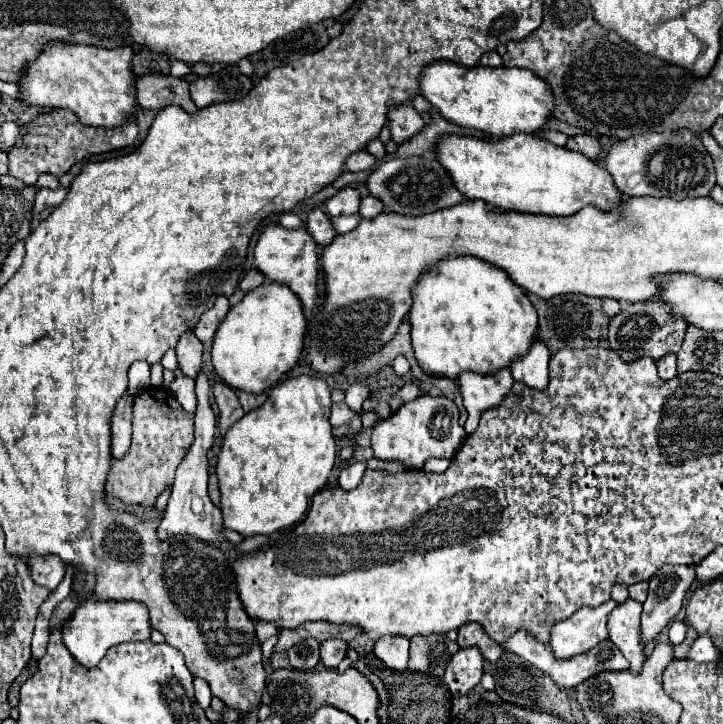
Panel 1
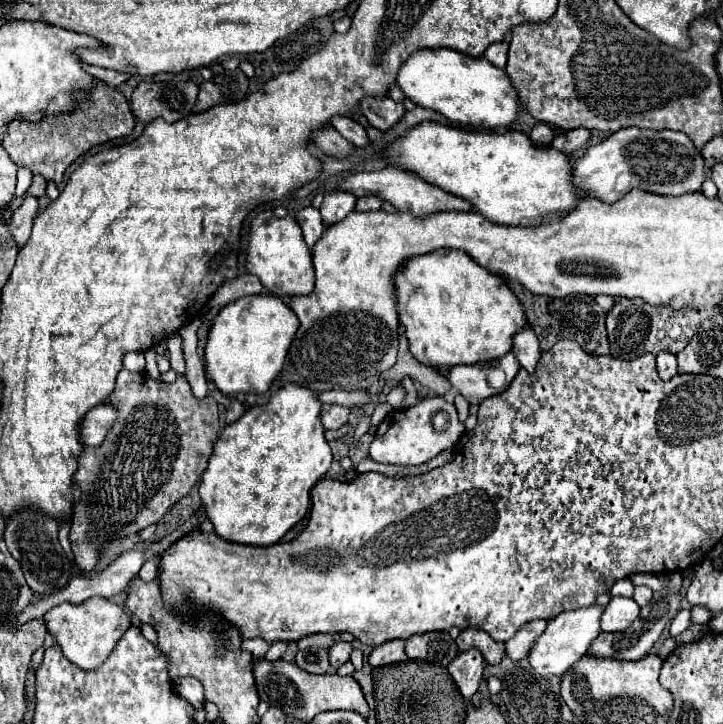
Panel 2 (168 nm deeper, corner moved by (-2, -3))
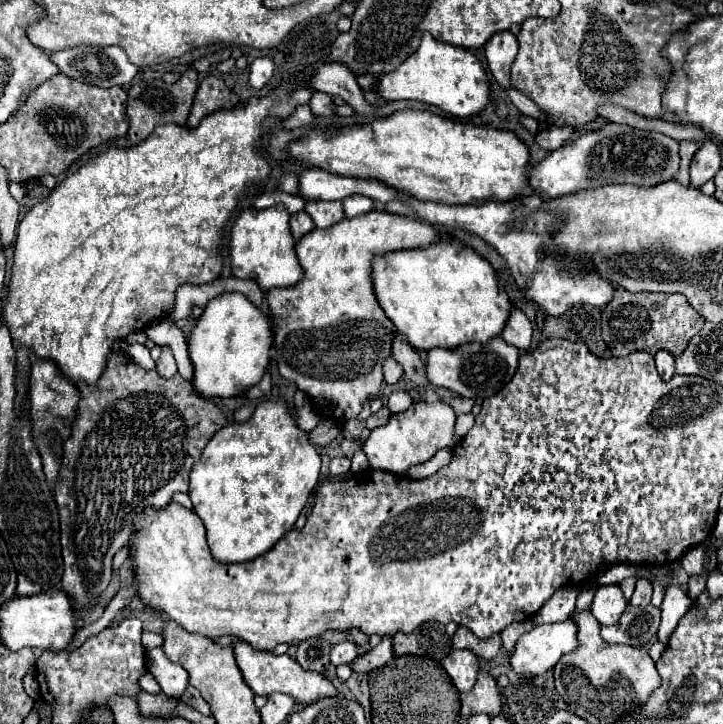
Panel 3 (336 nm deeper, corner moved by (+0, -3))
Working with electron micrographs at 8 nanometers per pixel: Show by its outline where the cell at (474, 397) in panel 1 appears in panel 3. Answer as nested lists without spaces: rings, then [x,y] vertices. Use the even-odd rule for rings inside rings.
[[[496,337],[496,339],[492,339],[492,343],[484,343],[484,345],[468,343],[468,345],[460,345],[456,349],[432,349],[432,351],[428,351],[428,357],[426,357],[426,375],[428,375],[430,383],[438,385],[438,387],[446,387],[466,399],[472,399],[478,393],[480,395],[498,393],[508,383],[508,379],[512,379],[516,367],[518,367],[516,349],[508,347],[508,343],[504,343],[504,339],[500,339],[500,337]]]

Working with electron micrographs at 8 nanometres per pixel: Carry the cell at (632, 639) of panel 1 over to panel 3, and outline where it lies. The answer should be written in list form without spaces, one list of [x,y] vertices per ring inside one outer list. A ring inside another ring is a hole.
[[[602,585],[598,587],[592,603],[592,615],[600,625],[612,625],[624,613],[628,601],[624,599],[618,585]]]

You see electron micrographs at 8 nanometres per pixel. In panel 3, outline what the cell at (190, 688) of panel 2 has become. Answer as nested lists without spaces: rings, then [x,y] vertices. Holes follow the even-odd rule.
[[[160,647],[146,651],[146,657],[148,671],[156,677],[162,691],[170,697],[180,697],[188,687],[188,673],[180,665],[170,663]]]

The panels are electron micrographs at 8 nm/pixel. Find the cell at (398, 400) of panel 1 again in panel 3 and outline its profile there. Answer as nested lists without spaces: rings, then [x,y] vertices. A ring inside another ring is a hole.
[[[390,357],[388,363],[384,363],[384,381],[388,385],[396,385],[400,377],[402,377],[402,367]]]

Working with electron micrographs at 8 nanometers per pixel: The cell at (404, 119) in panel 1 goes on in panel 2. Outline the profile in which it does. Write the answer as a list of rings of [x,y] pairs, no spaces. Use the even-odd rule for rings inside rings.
[[[366,97],[360,105],[360,111],[372,127],[386,131],[400,121],[400,117],[404,115],[404,105],[388,97]]]

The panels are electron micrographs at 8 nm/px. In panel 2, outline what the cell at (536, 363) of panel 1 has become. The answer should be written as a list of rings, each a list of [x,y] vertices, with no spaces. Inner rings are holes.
[[[524,327],[522,331],[518,331],[518,335],[514,335],[512,351],[520,361],[520,367],[524,367],[528,373],[536,371],[540,359],[540,343],[530,327]]]

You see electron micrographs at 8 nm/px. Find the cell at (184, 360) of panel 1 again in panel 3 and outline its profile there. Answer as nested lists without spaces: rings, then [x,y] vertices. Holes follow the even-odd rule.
[[[168,345],[162,347],[162,355],[160,355],[160,361],[156,363],[156,369],[162,377],[174,377],[176,375],[176,361],[174,361],[172,349]]]

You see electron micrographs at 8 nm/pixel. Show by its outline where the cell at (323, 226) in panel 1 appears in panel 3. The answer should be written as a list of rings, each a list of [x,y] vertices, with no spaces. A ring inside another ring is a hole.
[[[298,211],[298,213],[292,215],[292,219],[290,219],[290,231],[292,231],[294,239],[304,237],[312,229],[314,229],[314,223],[312,223],[312,219],[310,219],[310,215],[306,211]]]

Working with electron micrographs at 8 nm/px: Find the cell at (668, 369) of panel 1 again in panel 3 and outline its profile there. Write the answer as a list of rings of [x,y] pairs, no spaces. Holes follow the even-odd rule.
[[[658,351],[656,355],[654,355],[654,359],[656,359],[656,367],[658,367],[658,373],[660,373],[660,377],[664,379],[664,381],[668,381],[668,379],[672,379],[672,375],[674,375],[674,357],[668,353],[668,351]]]

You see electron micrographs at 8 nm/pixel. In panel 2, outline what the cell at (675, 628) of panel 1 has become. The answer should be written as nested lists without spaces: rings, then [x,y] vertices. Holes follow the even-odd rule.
[[[680,609],[678,611],[678,615],[672,619],[672,623],[670,623],[670,637],[678,637],[680,633],[684,633],[690,625],[692,625],[692,621],[690,621],[690,609]]]

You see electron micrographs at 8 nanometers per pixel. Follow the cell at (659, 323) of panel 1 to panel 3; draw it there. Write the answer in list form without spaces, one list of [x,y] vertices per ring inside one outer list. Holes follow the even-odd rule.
[[[616,289],[612,301],[602,309],[602,339],[610,347],[614,357],[626,357],[634,351],[646,351],[656,355],[656,351],[666,349],[678,357],[688,341],[702,329],[704,319],[698,315],[684,295],[668,293],[630,293],[626,289]]]

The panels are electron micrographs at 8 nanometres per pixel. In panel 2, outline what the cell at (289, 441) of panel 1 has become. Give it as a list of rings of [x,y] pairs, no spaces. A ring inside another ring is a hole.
[[[286,383],[266,405],[250,407],[242,419],[226,425],[214,443],[198,489],[218,537],[240,545],[270,547],[306,515],[310,489],[332,463],[320,409],[322,403],[314,391]]]

